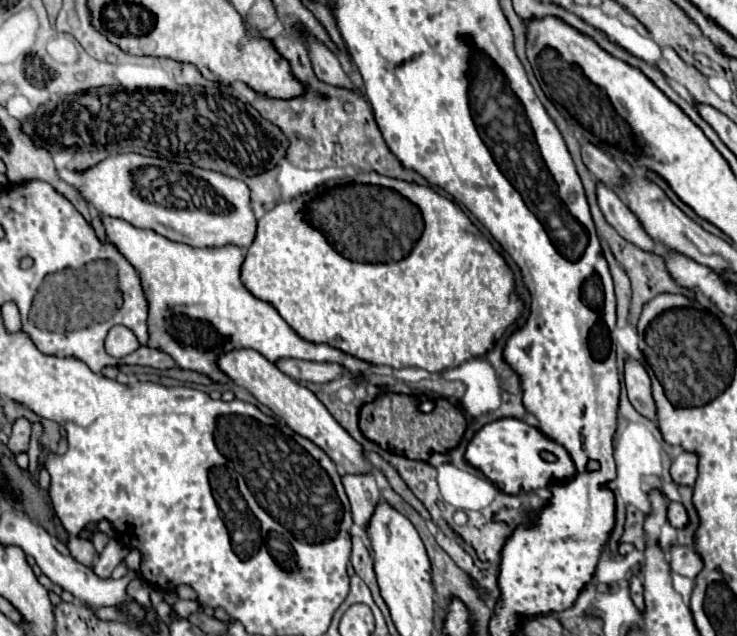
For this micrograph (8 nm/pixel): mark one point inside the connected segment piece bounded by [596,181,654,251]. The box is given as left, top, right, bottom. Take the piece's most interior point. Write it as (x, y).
(616, 212)

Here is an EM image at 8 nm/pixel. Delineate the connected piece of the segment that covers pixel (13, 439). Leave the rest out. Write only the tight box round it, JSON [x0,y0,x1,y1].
[8,417,30,455]

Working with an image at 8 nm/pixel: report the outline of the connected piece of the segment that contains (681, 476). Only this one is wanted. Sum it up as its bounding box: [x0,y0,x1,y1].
[670,451,698,487]

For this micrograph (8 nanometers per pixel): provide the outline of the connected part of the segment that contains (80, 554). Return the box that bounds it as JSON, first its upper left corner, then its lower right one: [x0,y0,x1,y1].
[68,537,96,565]

